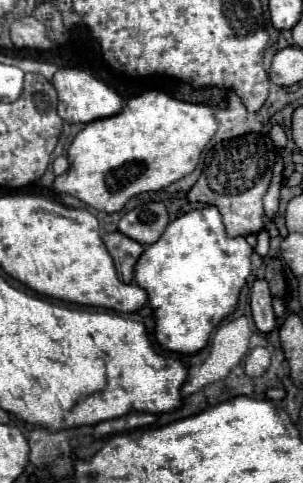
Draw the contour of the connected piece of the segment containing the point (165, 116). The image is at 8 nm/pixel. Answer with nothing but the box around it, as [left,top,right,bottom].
[54,91,218,213]

